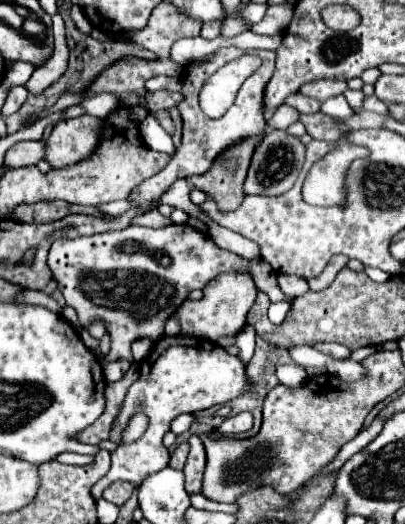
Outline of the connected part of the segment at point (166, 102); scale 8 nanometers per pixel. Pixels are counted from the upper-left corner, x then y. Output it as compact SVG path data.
M149 91L147 93L147 109L169 109L173 105L177 105L181 101L181 93L173 93L173 91Z

